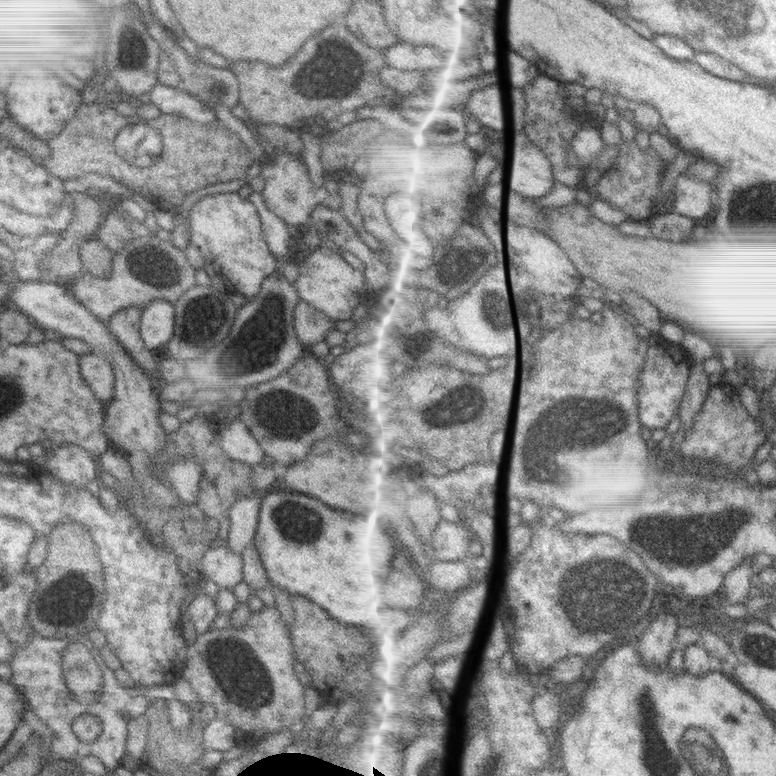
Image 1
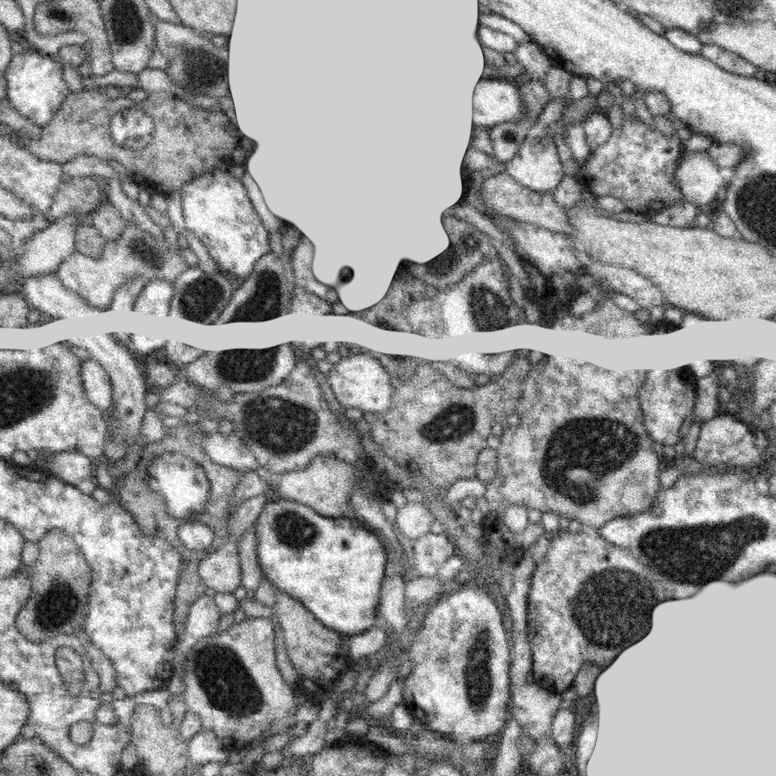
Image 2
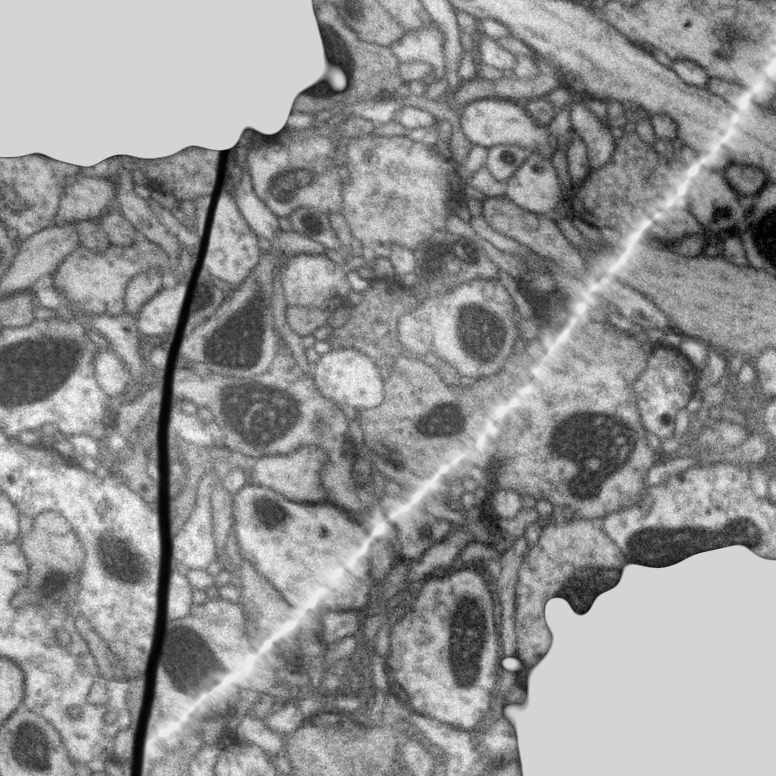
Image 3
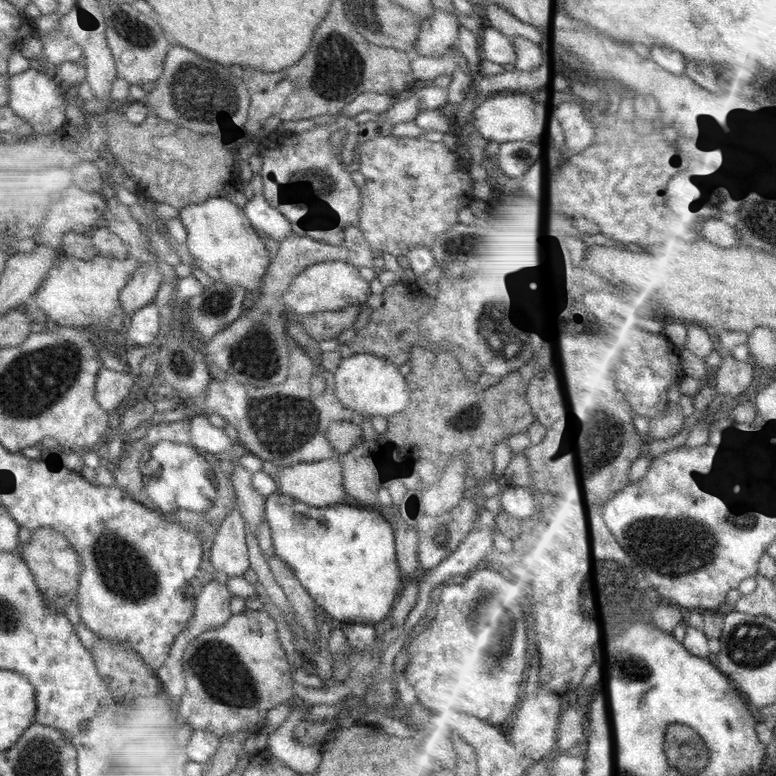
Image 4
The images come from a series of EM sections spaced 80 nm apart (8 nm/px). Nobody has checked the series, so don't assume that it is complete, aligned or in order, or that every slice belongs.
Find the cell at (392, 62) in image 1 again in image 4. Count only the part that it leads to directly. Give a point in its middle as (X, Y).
(439, 33)

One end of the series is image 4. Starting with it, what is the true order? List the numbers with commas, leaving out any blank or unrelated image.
4, 3, 2, 1

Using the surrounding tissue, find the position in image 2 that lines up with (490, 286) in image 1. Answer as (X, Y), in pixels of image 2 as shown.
(481, 281)

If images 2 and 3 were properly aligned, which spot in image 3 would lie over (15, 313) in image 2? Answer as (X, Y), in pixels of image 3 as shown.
(21, 310)

